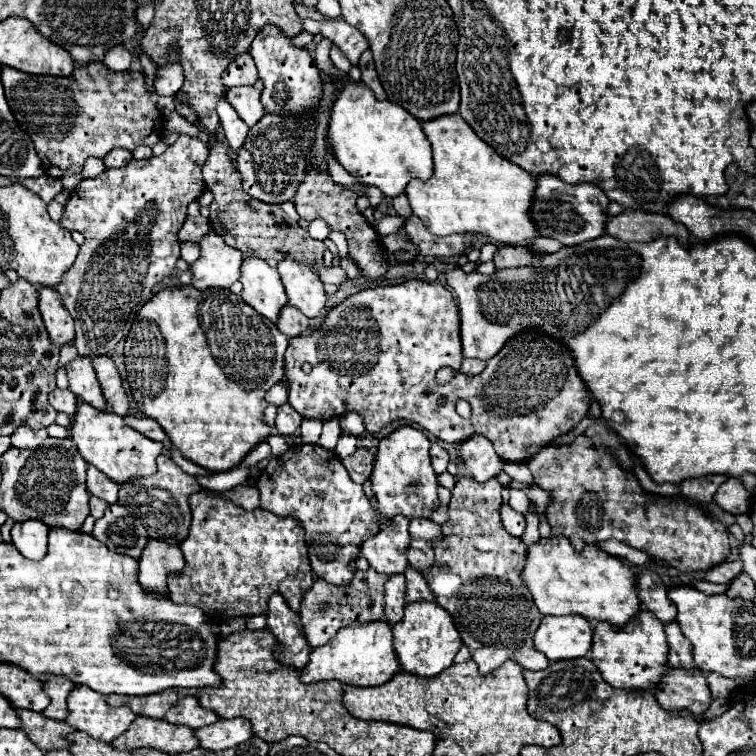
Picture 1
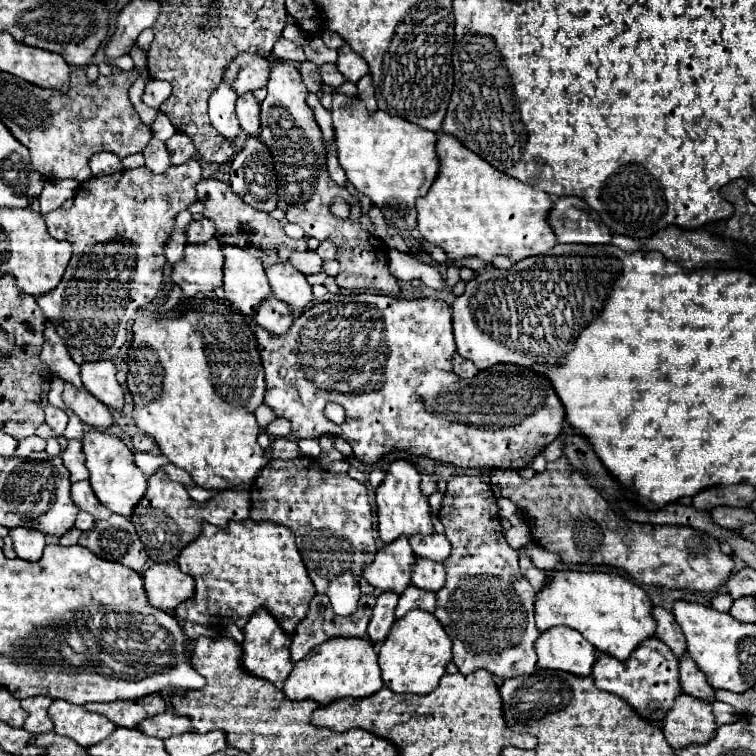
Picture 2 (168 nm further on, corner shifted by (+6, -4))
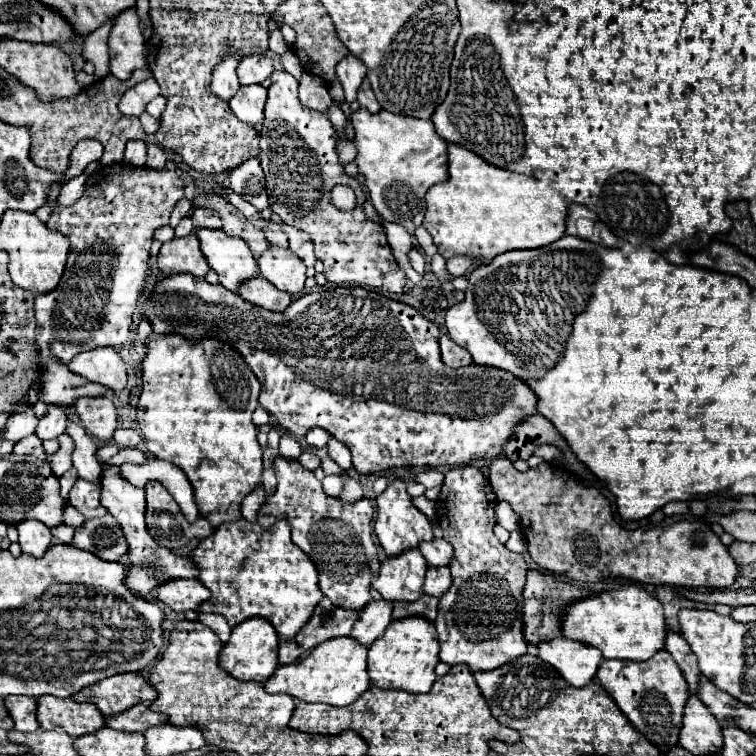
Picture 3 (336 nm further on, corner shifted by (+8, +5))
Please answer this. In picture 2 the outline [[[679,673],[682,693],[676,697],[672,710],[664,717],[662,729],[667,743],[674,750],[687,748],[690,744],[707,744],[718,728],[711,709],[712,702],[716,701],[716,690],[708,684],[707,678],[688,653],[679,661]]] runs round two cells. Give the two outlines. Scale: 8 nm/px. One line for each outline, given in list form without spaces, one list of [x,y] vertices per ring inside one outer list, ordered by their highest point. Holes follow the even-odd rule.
[[[688,653],[679,661],[679,673],[682,693],[704,700],[708,704],[716,701],[716,690],[708,684],[707,678],[699,671]]]
[[[680,693],[664,717],[662,732],[674,750],[690,744],[707,744],[718,728],[712,705],[687,693]]]

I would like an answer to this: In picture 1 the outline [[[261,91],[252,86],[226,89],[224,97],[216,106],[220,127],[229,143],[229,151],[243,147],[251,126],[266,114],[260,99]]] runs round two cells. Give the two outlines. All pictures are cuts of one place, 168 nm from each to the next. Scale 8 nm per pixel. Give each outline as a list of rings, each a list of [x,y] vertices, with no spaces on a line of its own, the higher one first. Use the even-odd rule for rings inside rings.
[[[238,86],[226,89],[224,97],[247,126],[253,126],[266,114],[260,99],[261,91],[252,86]]]
[[[225,97],[219,101],[216,106],[217,115],[220,121],[220,127],[229,143],[229,151],[238,151],[243,147],[250,126],[247,126],[239,113],[235,112],[233,106],[225,100]]]

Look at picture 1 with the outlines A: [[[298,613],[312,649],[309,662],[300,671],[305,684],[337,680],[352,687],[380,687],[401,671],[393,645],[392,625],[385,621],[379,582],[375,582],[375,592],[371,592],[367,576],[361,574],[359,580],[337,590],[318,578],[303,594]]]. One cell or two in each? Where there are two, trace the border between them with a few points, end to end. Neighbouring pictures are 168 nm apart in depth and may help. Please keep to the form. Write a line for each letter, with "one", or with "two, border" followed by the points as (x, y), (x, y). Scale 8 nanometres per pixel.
A: two, border (384, 619), (353, 621), (341, 627), (331, 639), (312, 649)

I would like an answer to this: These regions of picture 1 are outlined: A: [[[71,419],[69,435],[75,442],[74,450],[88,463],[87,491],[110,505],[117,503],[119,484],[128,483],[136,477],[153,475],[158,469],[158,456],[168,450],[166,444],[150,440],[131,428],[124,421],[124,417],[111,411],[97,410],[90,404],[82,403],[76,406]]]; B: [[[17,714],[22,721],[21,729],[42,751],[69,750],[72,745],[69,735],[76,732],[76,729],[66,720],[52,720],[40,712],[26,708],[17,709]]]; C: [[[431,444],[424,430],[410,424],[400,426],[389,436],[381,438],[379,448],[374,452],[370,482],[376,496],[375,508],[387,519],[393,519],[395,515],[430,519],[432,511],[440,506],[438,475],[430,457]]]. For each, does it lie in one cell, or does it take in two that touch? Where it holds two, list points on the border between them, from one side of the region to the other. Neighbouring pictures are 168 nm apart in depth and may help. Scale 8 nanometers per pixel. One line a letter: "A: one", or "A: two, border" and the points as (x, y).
A: two, border (88, 465), (91, 464), (96, 467), (118, 484)
B: one
C: one

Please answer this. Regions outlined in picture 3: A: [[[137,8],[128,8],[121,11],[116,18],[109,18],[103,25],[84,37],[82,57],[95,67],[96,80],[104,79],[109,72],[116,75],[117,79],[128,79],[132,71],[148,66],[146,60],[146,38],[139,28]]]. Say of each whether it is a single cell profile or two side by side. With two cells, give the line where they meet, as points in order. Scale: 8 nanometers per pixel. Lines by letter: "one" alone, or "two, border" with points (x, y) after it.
A: two, border (114, 18), (107, 36), (110, 71)

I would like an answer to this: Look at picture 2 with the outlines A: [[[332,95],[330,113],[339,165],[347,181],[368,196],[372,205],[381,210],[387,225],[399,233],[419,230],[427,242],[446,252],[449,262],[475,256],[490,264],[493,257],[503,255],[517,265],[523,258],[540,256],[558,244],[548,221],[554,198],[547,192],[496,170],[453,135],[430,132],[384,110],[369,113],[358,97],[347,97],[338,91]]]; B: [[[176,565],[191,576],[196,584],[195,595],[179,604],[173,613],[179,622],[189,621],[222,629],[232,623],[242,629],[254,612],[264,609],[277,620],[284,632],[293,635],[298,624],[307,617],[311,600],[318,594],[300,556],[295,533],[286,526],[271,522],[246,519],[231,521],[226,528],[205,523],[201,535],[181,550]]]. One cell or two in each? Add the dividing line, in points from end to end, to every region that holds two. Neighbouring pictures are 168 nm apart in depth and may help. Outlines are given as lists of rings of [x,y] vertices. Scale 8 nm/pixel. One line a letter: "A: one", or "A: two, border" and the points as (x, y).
A: two, border (439, 134), (435, 144), (439, 169), (426, 193), (415, 202), (416, 228)
B: one

